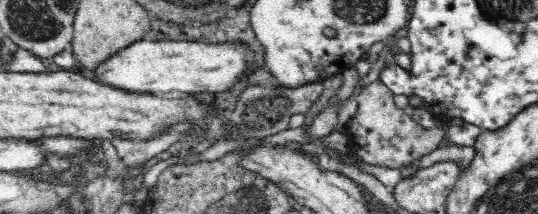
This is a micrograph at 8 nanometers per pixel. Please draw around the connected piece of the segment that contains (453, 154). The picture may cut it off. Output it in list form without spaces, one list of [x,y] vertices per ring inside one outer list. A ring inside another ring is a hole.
[[[437,120],[435,127],[443,127],[443,138],[441,138],[439,146],[437,146],[433,152],[419,159],[416,170],[441,161],[457,163],[459,167],[461,167],[461,170],[470,165],[475,156],[475,149],[470,146],[459,146],[454,142],[450,142],[450,140],[448,140],[448,128],[450,126],[450,120]]]

